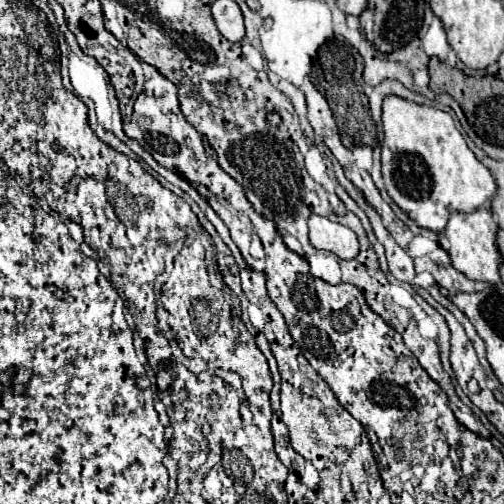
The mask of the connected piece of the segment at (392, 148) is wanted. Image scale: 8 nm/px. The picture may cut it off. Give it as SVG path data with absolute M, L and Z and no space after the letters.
M387 95L383 99L381 121L385 135L381 145L381 175L387 193L421 227L439 233L445 229L449 213L483 207L497 191L491 171L469 149L451 113L407 101L399 95Z

